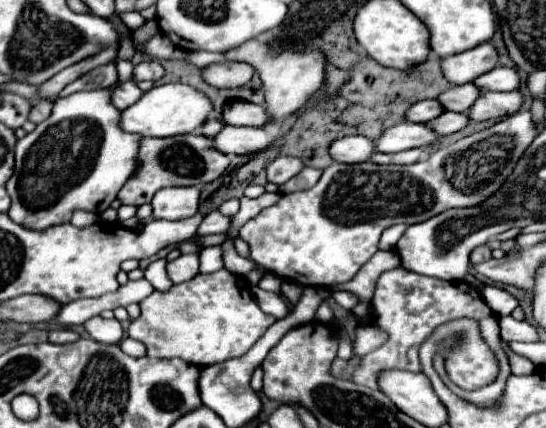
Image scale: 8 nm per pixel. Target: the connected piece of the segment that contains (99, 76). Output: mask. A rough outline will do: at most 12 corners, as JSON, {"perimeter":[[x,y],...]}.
{"perimeter":[[115,63],[85,73],[67,85],[59,97],[75,91],[107,89],[117,83]]}

